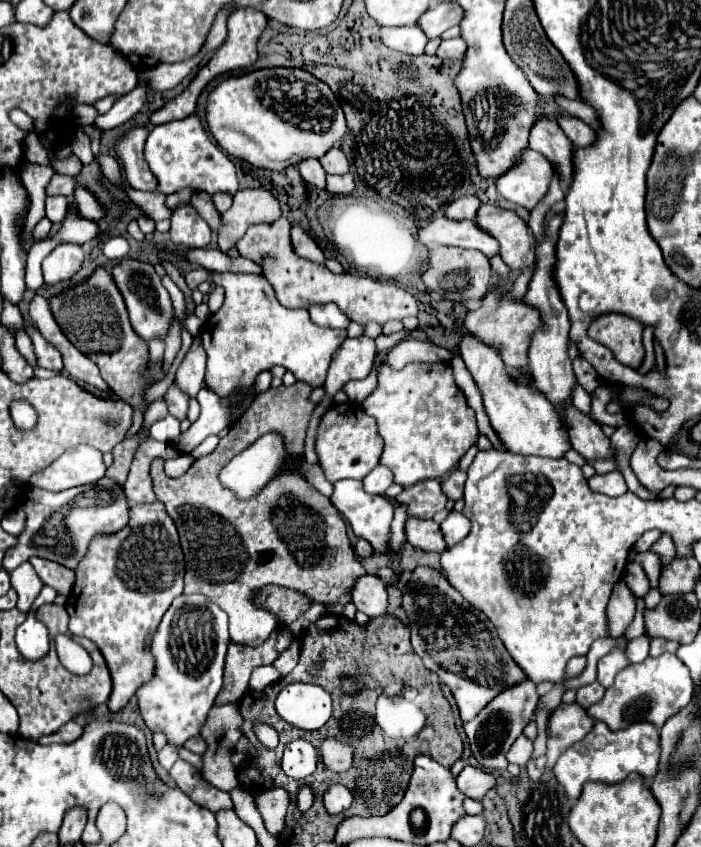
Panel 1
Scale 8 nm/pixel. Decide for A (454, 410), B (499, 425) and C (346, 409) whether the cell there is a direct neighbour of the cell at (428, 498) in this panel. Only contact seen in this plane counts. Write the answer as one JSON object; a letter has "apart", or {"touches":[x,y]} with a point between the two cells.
{"A":{"touches":[422,480]},"B":"apart","C":"apart"}

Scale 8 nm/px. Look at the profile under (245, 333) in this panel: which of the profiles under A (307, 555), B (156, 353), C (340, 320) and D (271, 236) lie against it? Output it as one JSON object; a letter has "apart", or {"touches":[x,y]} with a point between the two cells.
{"A":{"touches":[306,382]},"B":"apart","C":{"touches":[320,324]},"D":{"touches":[277,297]}}

